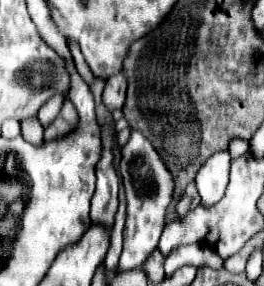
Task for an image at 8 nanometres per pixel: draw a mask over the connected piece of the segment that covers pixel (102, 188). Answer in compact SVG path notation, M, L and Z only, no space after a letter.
M102 127L102 159L96 165L96 193L92 197L92 223L102 225L106 229L112 229L114 215L118 209L118 175L112 165L112 145L114 145L114 131L108 127Z

